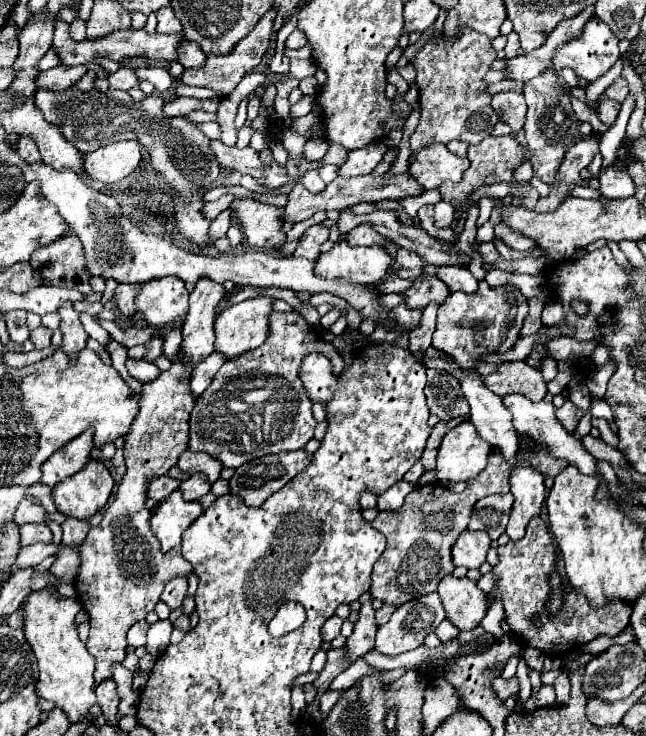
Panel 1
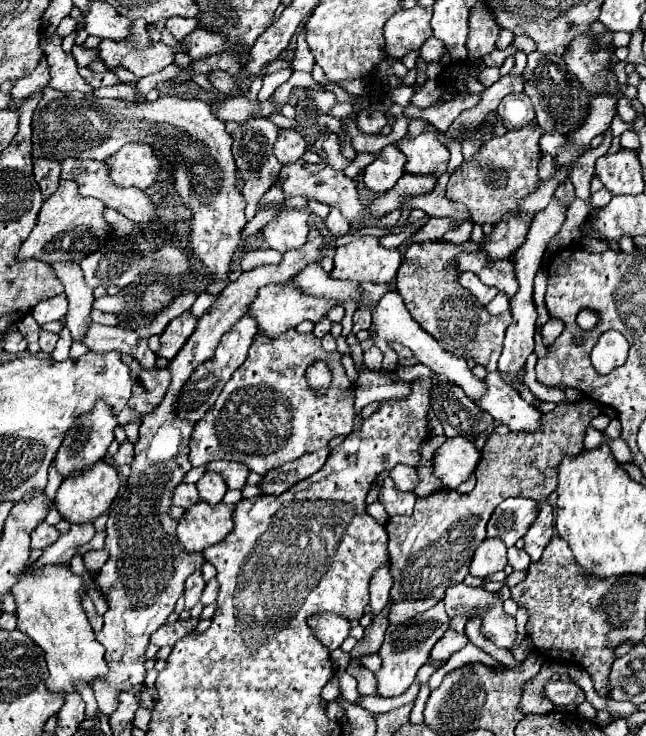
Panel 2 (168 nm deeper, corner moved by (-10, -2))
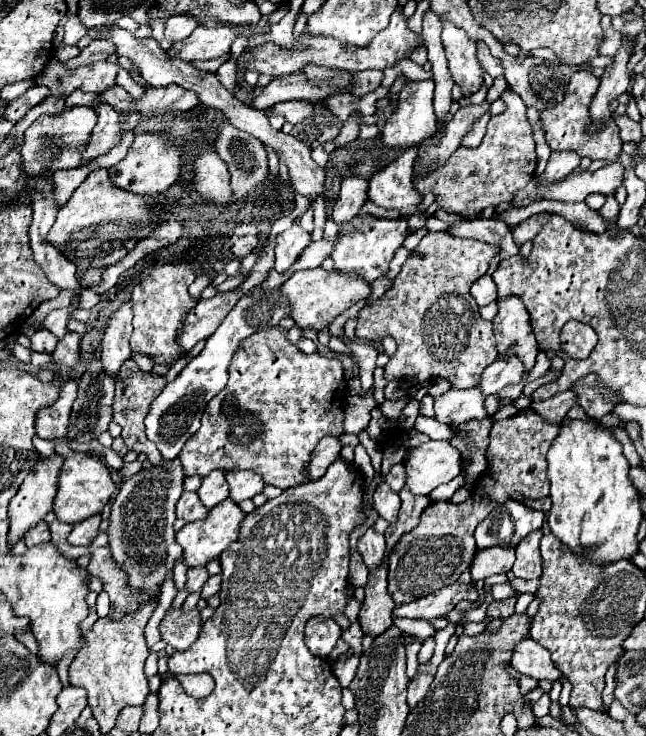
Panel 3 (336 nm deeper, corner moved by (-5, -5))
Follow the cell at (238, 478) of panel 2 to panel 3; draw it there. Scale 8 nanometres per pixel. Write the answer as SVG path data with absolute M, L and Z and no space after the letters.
M230 471L226 473L226 479L230 483L230 499L236 503L244 499L252 499L264 489L264 481L254 471Z

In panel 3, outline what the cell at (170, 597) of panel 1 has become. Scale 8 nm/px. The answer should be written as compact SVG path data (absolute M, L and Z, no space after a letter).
M190 567L190 569L188 569L186 587L190 589L190 593L192 593L192 591L202 591L202 585L206 583L208 577L210 577L210 575L208 575L206 567Z

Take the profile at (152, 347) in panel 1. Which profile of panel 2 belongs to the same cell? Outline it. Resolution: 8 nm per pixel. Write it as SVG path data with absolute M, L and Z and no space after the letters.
M183 312L181 316L173 318L167 324L165 332L159 336L161 346L159 346L157 356L171 360L171 356L175 356L181 350L181 346L187 342L187 338L191 336L191 332L195 330L195 324L197 320L191 316L191 312Z

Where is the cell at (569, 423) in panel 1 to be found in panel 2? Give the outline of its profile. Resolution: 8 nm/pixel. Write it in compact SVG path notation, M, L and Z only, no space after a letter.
M581 400L577 404L561 402L553 412L547 412L543 416L543 428L537 432L511 432L503 424L497 426L483 446L483 458L477 466L477 486L469 494L459 494L457 490L443 488L433 496L419 496L415 502L415 512L411 516L389 518L385 530L389 534L389 558L391 558L391 576L393 576L391 602L423 600L423 598L443 600L449 582L451 584L463 582L463 578L469 574L473 552L485 540L485 524L493 514L493 510L497 508L497 504L509 496L521 496L531 500L547 498L557 488L557 480L559 480L557 474L559 474L561 460L565 456L575 456L579 450L583 450L585 430L591 418L597 416L599 412L601 406L597 406L593 400Z

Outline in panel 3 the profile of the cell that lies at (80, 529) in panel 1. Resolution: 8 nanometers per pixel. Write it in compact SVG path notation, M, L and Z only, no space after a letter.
M100 513L94 515L94 517L88 517L86 521L80 521L74 525L72 533L68 535L68 543L70 545L90 545L94 541L94 537L98 535L98 525L100 525L102 517Z

